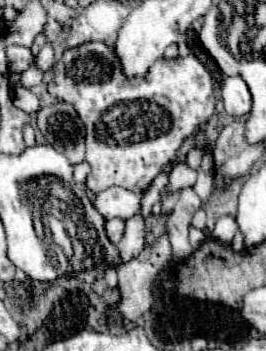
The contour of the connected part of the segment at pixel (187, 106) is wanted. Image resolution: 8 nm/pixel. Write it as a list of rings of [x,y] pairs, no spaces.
[[[84,43],[82,47],[66,51],[54,67],[54,81],[48,91],[66,103],[72,103],[86,125],[86,161],[92,167],[86,185],[96,195],[114,185],[130,189],[132,193],[142,193],[156,173],[174,157],[182,141],[190,137],[202,121],[212,117],[216,103],[212,75],[194,55],[158,59],[144,77],[128,79],[122,75],[118,57],[104,43]]]

